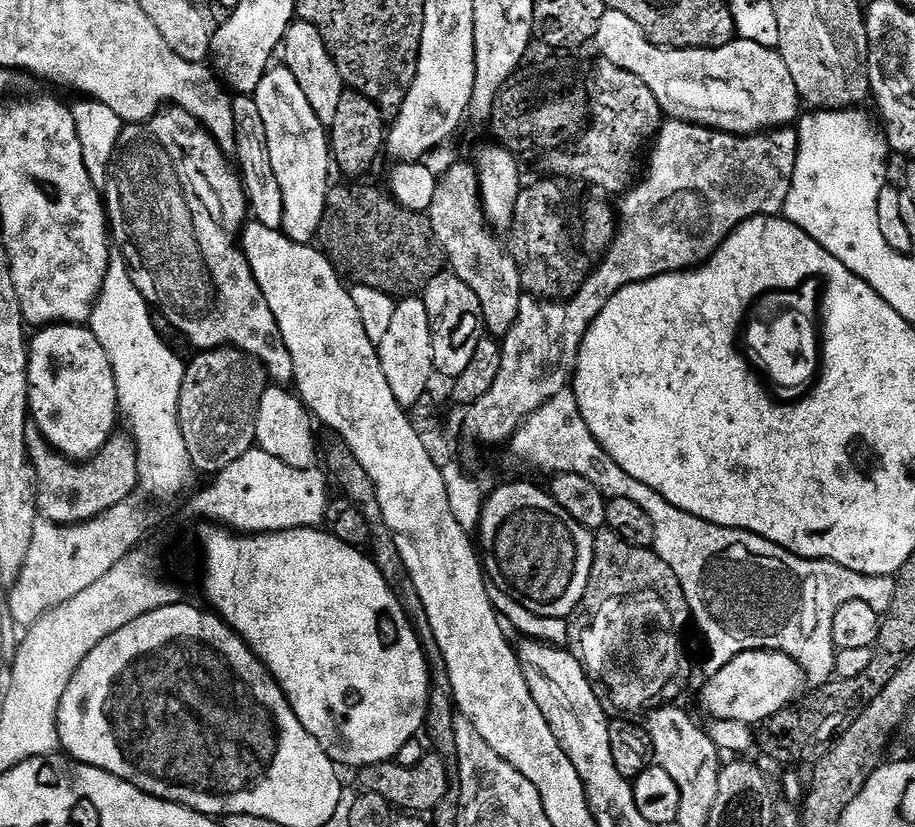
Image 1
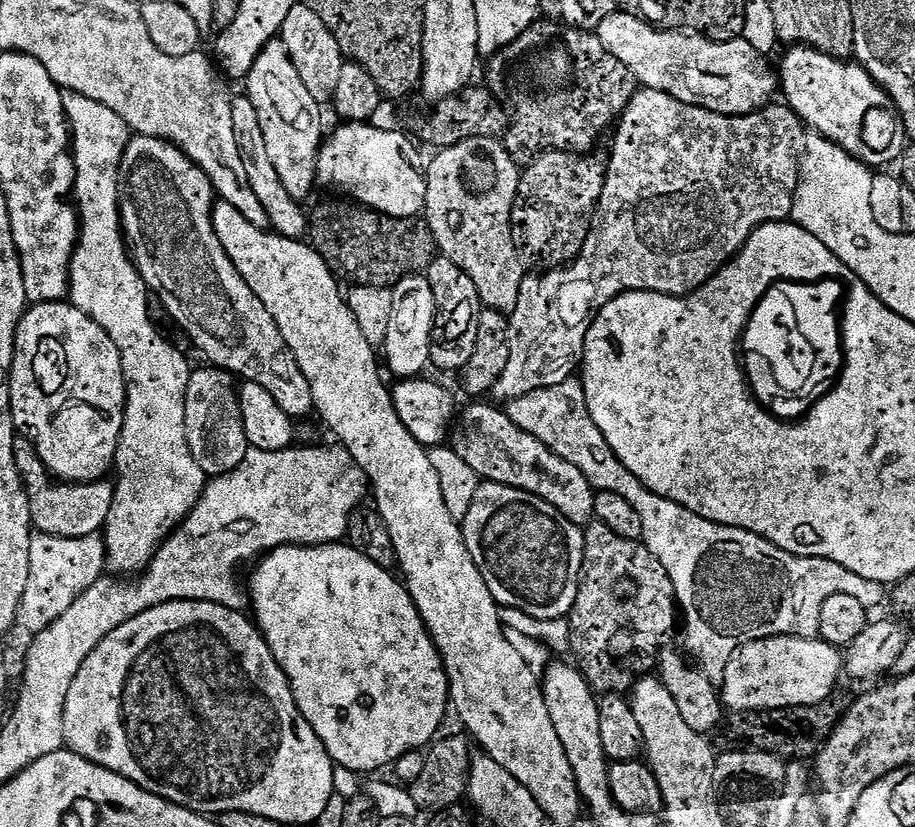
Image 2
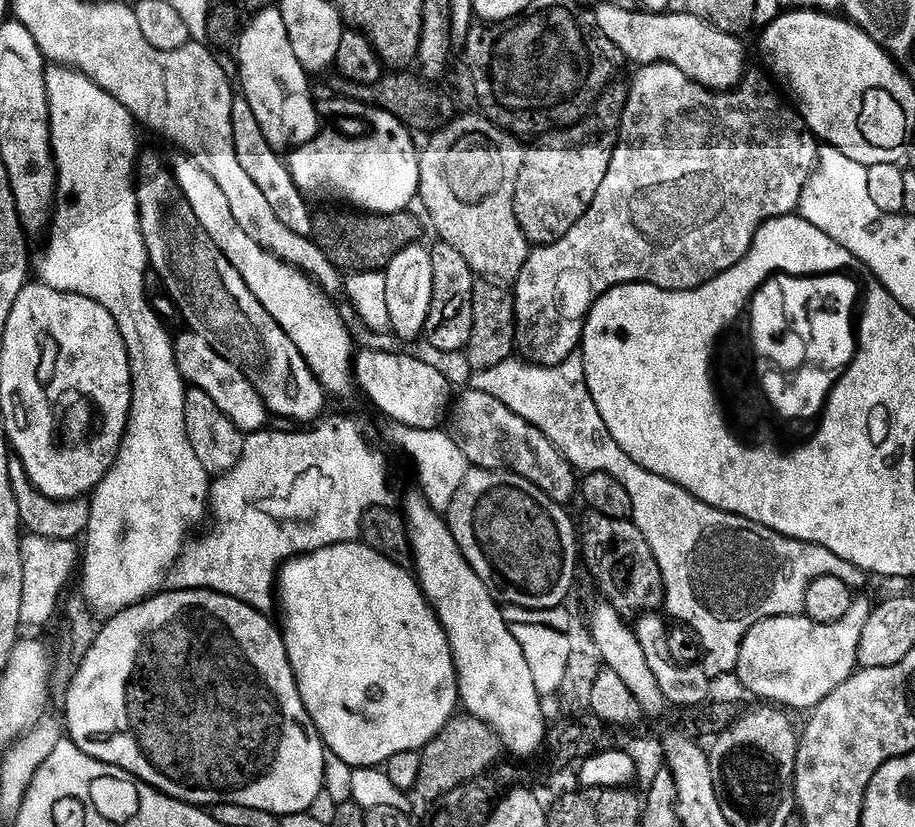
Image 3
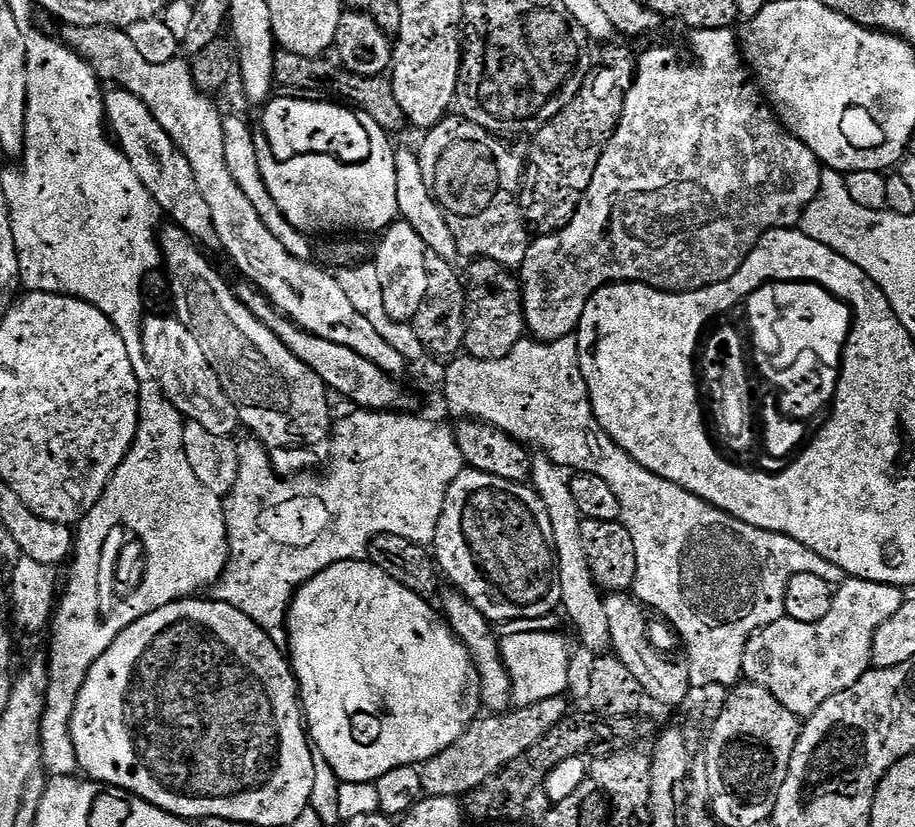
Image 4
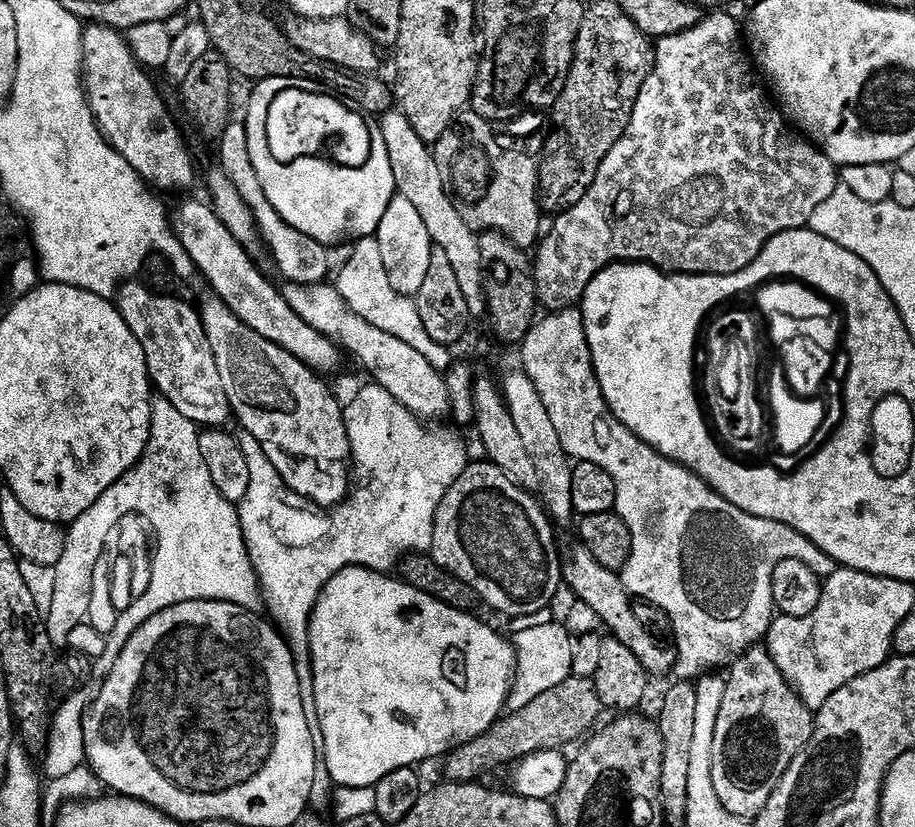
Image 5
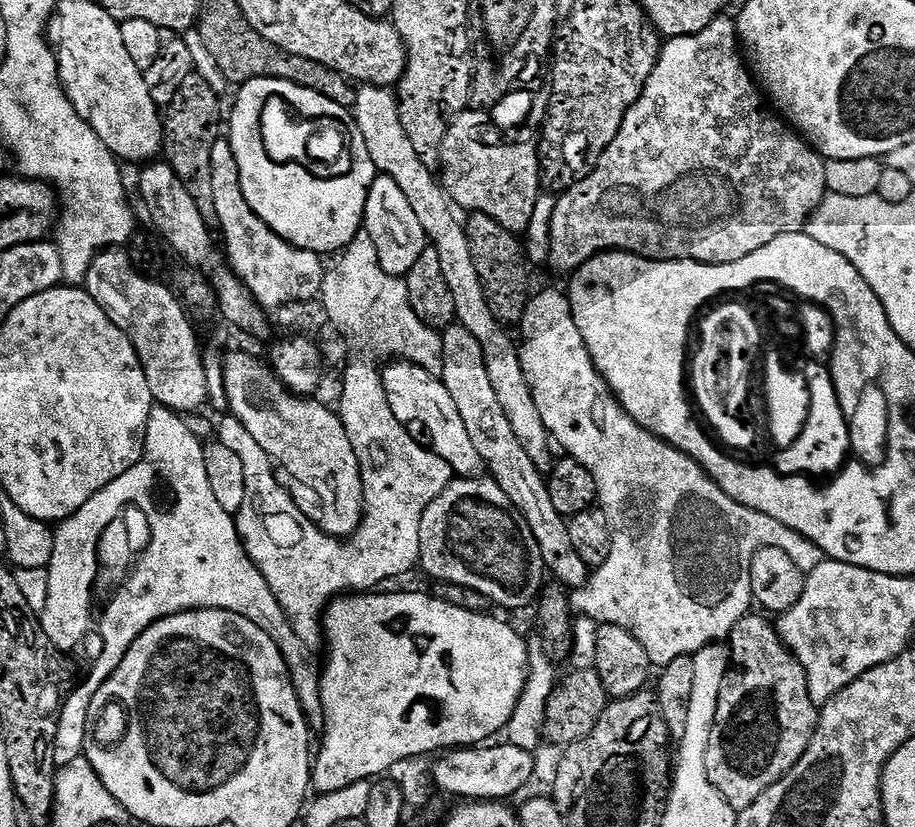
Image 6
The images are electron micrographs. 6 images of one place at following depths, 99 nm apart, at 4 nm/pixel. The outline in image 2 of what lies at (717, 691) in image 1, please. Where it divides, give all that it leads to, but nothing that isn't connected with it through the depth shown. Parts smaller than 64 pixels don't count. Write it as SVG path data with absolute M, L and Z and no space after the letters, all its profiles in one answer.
M769 636L766 640L753 640L736 648L726 661L722 675L722 704L732 712L766 712L773 708L797 708L822 704L840 680L840 652L835 644L807 636Z

